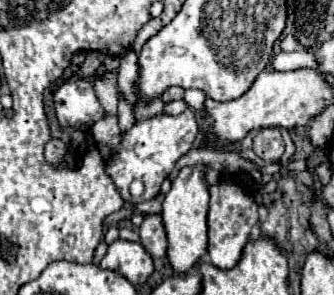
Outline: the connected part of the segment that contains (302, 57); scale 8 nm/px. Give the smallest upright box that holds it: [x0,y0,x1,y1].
[272,52,318,70]

